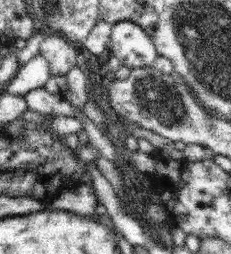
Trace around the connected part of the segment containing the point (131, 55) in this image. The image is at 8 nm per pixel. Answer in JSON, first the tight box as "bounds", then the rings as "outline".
{"bounds":[109,20,158,69],"outline":[[[130,20],[113,23],[109,40],[114,57],[131,69],[152,66],[158,56],[152,38],[140,25]]]}

